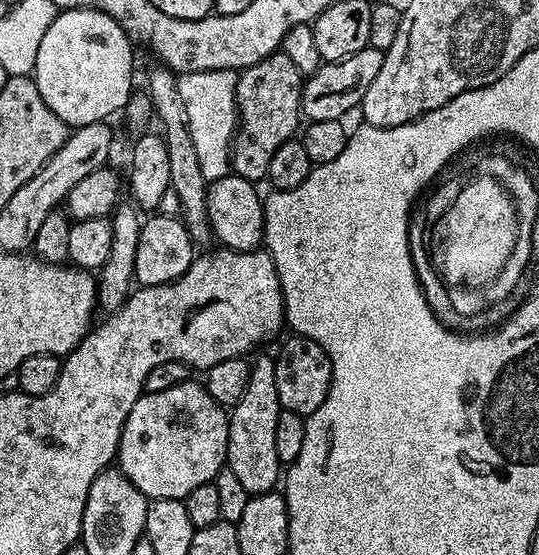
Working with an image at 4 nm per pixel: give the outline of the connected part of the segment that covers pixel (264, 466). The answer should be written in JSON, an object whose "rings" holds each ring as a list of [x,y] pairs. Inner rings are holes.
{"rings":[[[261,356],[249,365],[249,381],[243,390],[243,398],[228,413],[229,437],[227,438],[227,450],[225,459],[227,467],[239,477],[243,490],[247,490],[250,496],[258,496],[264,492],[274,491],[278,487],[283,476],[283,465],[279,454],[275,454],[275,422],[279,422],[279,414],[283,411],[279,402],[279,390],[275,390],[275,366],[274,357]]]}

